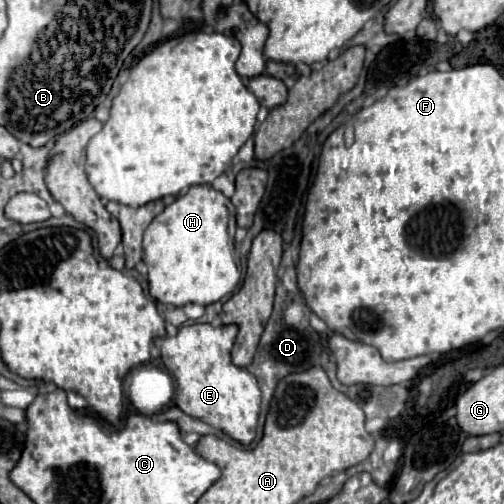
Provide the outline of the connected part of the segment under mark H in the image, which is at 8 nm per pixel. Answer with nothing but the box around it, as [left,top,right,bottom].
[142,184,240,306]

